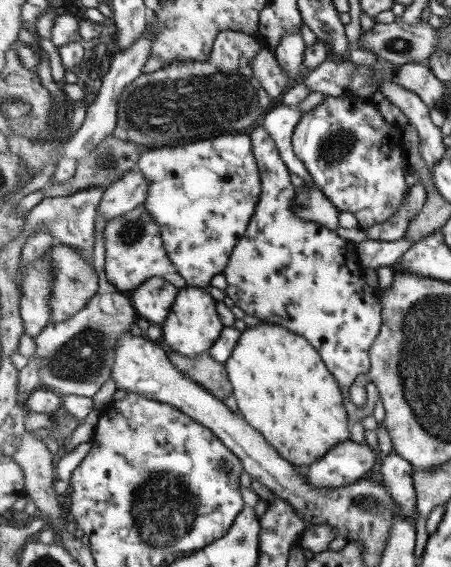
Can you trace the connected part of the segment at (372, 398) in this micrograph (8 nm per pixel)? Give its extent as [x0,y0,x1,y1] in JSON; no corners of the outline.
[223,126,383,424]

